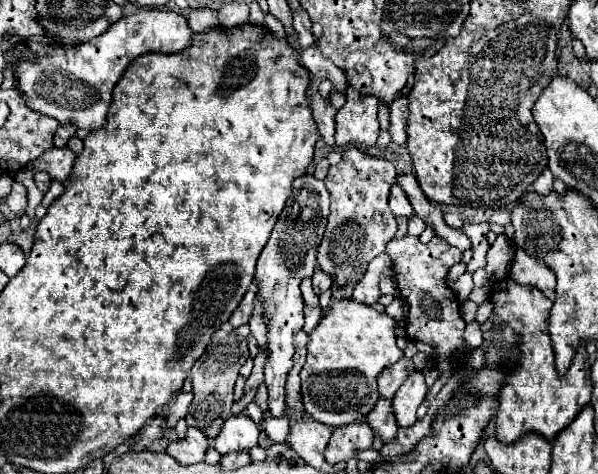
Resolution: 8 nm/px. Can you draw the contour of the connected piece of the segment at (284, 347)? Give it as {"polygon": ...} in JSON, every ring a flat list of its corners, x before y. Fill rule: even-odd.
{"polygon":[[300,176,292,184,292,194,286,200,278,222,258,258,256,286,258,300,262,302,262,316,268,324,268,364,264,368,264,384,268,388,268,410,274,418,286,418,286,378,294,366,292,336,302,328,302,294,300,280,312,276,316,270,316,250,322,242,326,216,328,216,328,190,324,182,316,182,312,176],[294,258,294,260,290,260]]}

